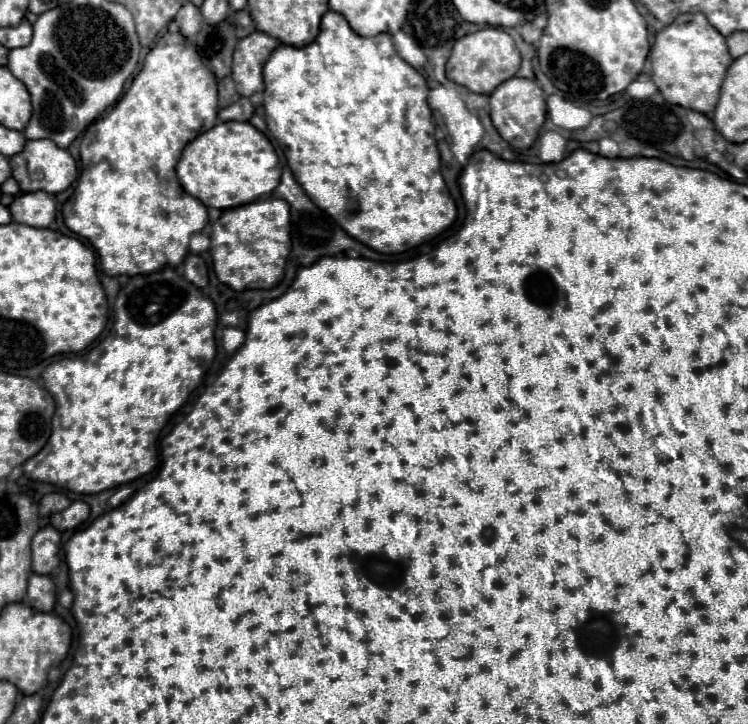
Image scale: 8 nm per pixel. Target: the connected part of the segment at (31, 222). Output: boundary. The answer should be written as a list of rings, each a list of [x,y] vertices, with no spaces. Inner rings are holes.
[[[26,192],[10,204],[12,218],[34,228],[48,228],[56,216],[56,202],[46,192]]]

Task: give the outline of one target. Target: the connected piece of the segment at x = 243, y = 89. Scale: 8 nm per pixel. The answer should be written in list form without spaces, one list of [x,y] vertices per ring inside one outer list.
[[[252,32],[236,44],[232,78],[236,82],[236,90],[242,96],[252,96],[254,92],[264,90],[262,68],[278,44],[280,42],[276,38],[264,32]]]

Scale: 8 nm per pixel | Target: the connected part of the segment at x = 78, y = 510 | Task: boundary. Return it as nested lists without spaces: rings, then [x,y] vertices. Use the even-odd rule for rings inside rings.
[[[76,500],[72,502],[66,510],[58,512],[58,514],[52,514],[50,516],[50,524],[58,530],[72,530],[76,528],[80,522],[84,522],[90,514],[90,506],[82,500]]]

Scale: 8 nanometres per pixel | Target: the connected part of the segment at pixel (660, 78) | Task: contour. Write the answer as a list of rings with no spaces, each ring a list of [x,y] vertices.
[[[680,14],[670,26],[656,34],[650,62],[652,80],[666,102],[708,114],[718,102],[720,86],[728,66],[732,64],[732,56],[726,38],[706,20],[704,14]]]

